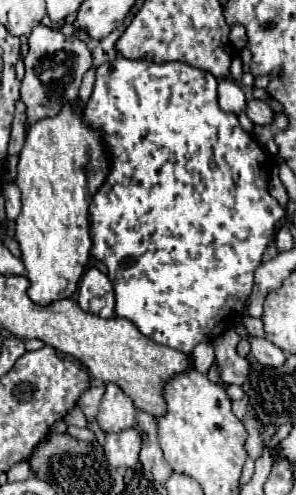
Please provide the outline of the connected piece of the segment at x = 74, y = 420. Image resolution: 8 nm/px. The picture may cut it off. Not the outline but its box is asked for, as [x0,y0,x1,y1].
[66,406,86,428]

